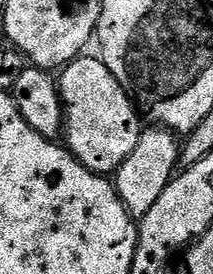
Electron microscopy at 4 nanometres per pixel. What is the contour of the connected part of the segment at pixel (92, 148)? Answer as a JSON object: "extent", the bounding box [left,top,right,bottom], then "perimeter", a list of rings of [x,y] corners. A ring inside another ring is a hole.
{"extent":[57,56,144,176],"perimeter":[[[79,56],[68,63],[61,71],[62,78],[57,79],[64,107],[64,142],[70,153],[93,174],[110,176],[118,171],[124,160],[128,160],[128,156],[132,156],[132,148],[136,148],[140,140],[144,122],[101,57],[86,57]]]}

